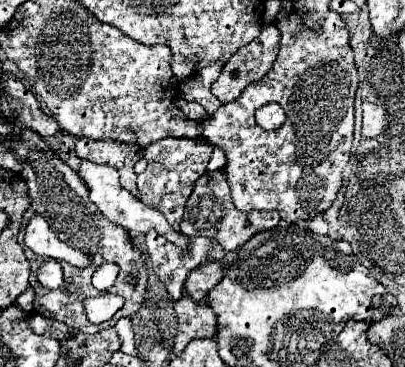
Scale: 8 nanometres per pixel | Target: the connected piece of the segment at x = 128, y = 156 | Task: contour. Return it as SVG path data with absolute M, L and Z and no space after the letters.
M79 139L75 147L79 157L93 159L97 163L107 163L115 167L121 175L121 187L129 189L133 195L137 195L137 185L135 185L135 171L133 165L143 159L143 149L137 145L125 145L121 141L93 141L93 139Z

